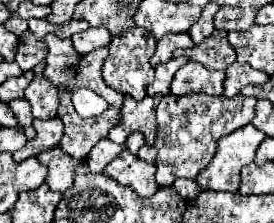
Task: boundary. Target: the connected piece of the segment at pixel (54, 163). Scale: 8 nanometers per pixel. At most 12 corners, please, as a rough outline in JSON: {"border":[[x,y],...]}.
{"border":[[60,147],[40,153],[48,187],[64,193],[84,163]]}

